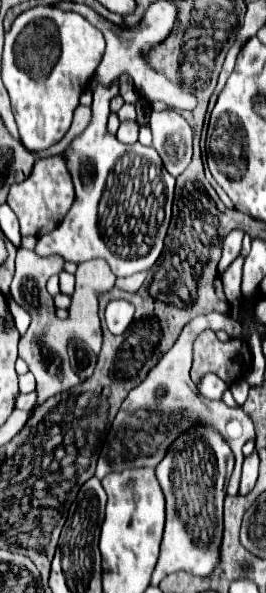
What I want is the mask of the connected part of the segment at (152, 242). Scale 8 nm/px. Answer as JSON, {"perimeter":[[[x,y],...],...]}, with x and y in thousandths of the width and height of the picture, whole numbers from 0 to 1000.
{"perimeter":[[[440,133],[417,147],[365,143],[350,150],[350,201],[244,255],[282,309],[282,342],[229,379],[147,403],[132,423],[154,430],[214,427],[274,444],[372,433],[410,444],[440,467],[477,467],[568,454],[613,423],[643,373],[658,302],[620,292],[575,248],[538,248],[523,238],[455,245],[432,228],[402,224],[410,170],[432,160],[447,160]]]}

